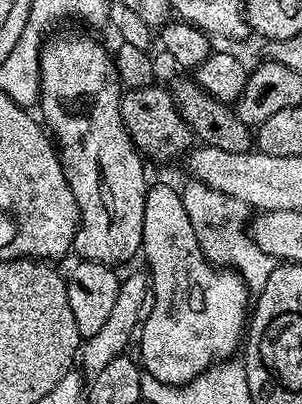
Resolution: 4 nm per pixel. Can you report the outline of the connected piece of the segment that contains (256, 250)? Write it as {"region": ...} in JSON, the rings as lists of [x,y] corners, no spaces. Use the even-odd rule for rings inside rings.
{"region":[[[192,181],[189,184],[189,187],[183,188],[182,191],[186,213],[194,225],[196,236],[204,248],[204,255],[208,262],[224,269],[231,269],[243,279],[249,292],[259,293],[270,277],[274,259],[259,248],[246,230],[245,224],[250,219],[248,204],[232,199],[229,195],[223,195],[205,183]]]}

